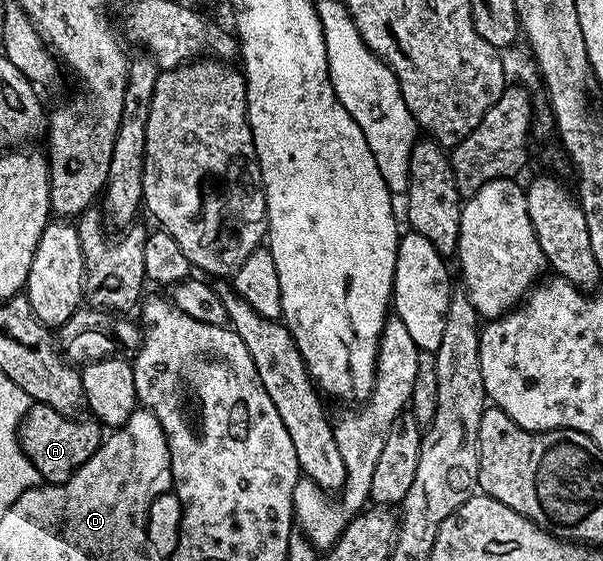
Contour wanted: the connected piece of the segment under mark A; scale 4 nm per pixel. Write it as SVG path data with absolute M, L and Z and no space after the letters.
M33 403L29 412L21 418L21 427L17 437L21 441L23 453L35 465L38 476L46 484L62 483L84 465L99 449L103 442L103 427L96 418L86 417L82 423L76 423L76 418L51 409L51 405Z

